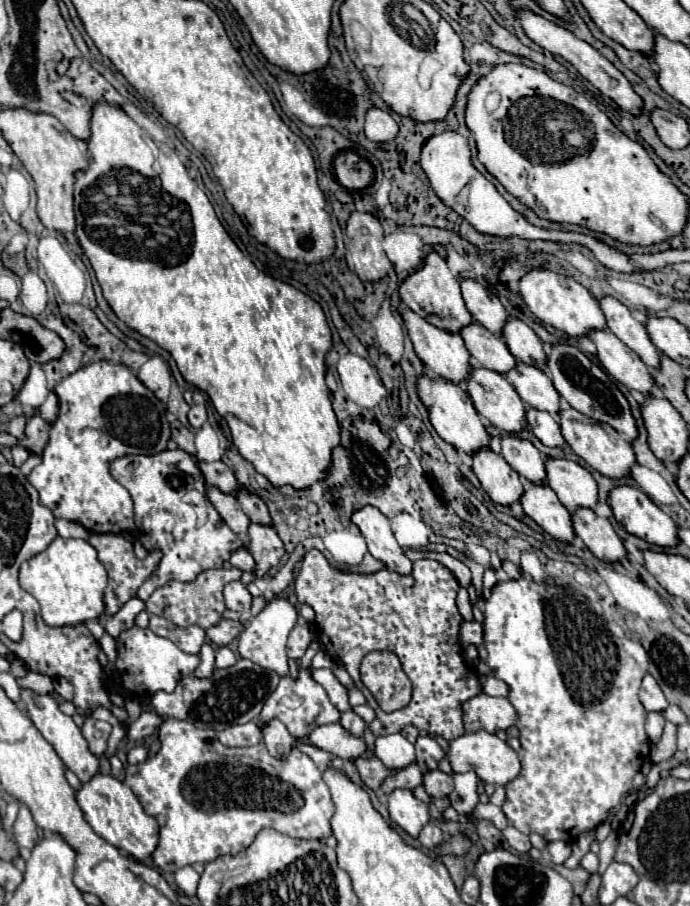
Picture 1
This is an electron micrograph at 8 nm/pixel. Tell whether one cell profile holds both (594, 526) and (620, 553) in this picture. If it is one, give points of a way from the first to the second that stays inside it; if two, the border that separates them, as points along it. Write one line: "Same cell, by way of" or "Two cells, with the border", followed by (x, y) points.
Same cell, by way of (607, 540)

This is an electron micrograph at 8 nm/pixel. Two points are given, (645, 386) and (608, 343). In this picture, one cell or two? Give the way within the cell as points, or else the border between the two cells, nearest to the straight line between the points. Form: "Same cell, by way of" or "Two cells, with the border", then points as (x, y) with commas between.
Same cell, by way of (627, 365)

